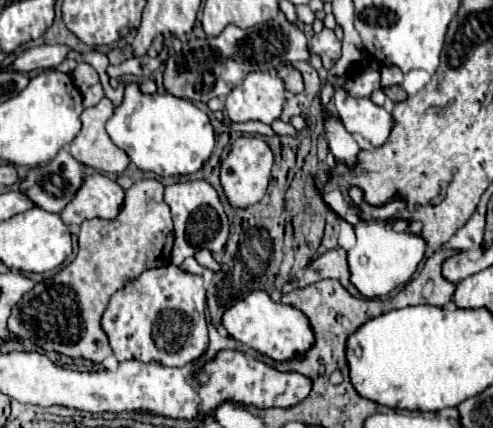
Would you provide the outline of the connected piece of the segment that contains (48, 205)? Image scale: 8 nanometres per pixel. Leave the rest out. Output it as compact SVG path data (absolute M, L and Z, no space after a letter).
M61 149L53 161L29 169L27 177L19 185L19 191L37 207L61 213L61 209L73 199L81 181L83 165L75 161L69 151Z

